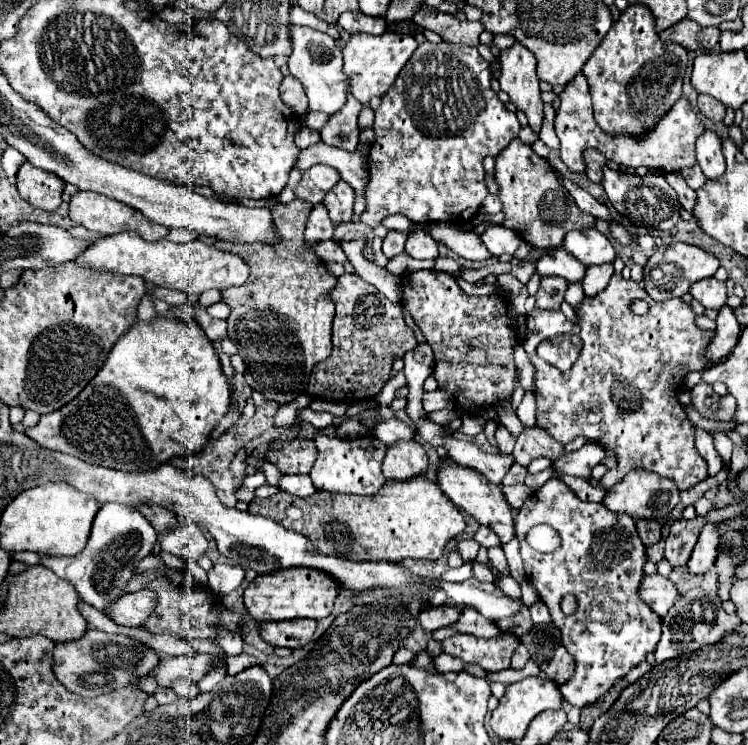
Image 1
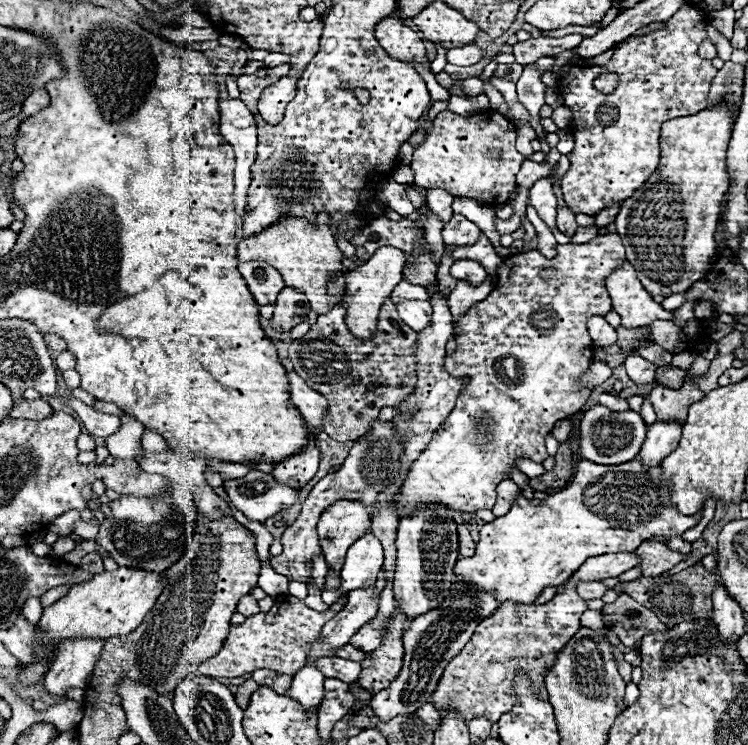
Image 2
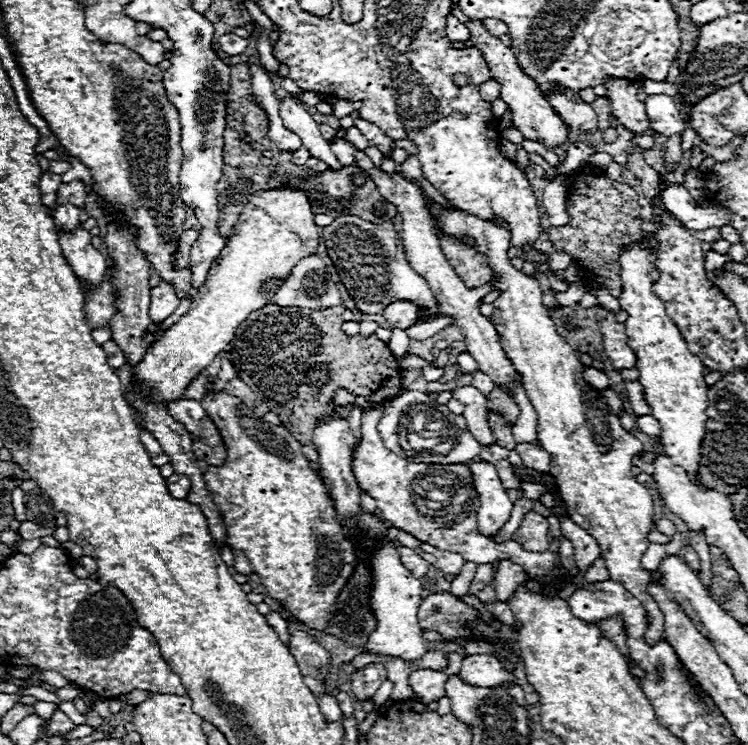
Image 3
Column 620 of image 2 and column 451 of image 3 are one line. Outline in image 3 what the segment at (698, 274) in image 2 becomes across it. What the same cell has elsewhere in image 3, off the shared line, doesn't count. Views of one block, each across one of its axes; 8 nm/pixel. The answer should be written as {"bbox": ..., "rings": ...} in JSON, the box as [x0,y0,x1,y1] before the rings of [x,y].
{"bbox":[428,200,664,644],"rings":[[[428,200],[428,204],[444,234],[460,242],[462,236],[474,238],[476,244],[472,248],[488,258],[492,268],[488,284],[502,290],[502,296],[492,302],[494,312],[490,320],[494,326],[504,326],[496,328],[496,332],[538,414],[538,440],[550,454],[550,474],[556,478],[568,514],[598,542],[610,578],[624,582],[628,592],[644,606],[650,618],[646,642],[654,644],[662,640],[664,616],[654,604],[654,598],[646,592],[646,586],[652,582],[652,572],[640,568],[640,558],[648,548],[646,536],[654,528],[654,504],[648,490],[638,484],[630,472],[632,456],[642,450],[642,442],[622,428],[620,418],[610,412],[606,398],[582,378],[586,366],[578,360],[576,350],[558,334],[546,310],[540,282],[510,264],[508,226],[496,220],[482,220],[458,208],[448,210],[434,200]]]}

